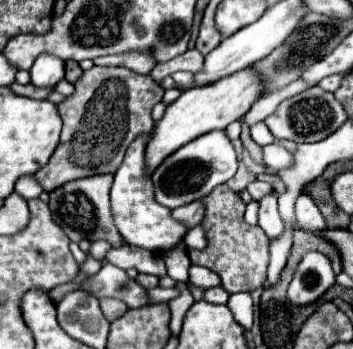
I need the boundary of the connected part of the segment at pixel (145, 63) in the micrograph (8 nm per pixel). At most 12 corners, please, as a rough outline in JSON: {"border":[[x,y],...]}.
{"border":[[129,51],[93,59],[95,65],[119,65],[149,73],[153,51]]}

